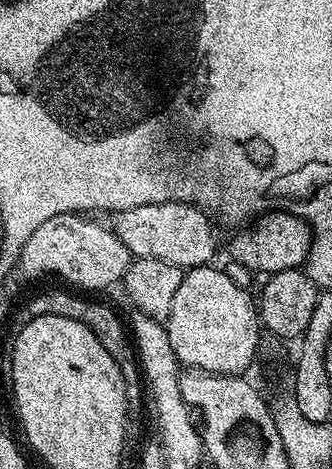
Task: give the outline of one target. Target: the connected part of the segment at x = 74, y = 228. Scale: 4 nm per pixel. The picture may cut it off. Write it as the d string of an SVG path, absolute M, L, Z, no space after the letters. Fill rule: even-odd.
M81 212L76 213L61 213L60 215L56 215L52 219L48 219L48 223L44 223L41 227L36 227L36 231L32 234L32 239L28 239L28 243L24 243L22 245L21 254L18 257L18 261L16 264L17 274L21 274L24 277L38 277L41 273L55 273L58 277L63 277L64 280L82 288L82 289L90 289L92 291L98 291L100 289L106 289L112 286L114 283L118 282L118 284L125 278L126 276L126 268L130 266L131 263L131 255L128 251L128 247L124 247L124 243L120 241L120 239L115 235L113 228L109 224L101 225L98 221L93 221L93 216L83 215Z

